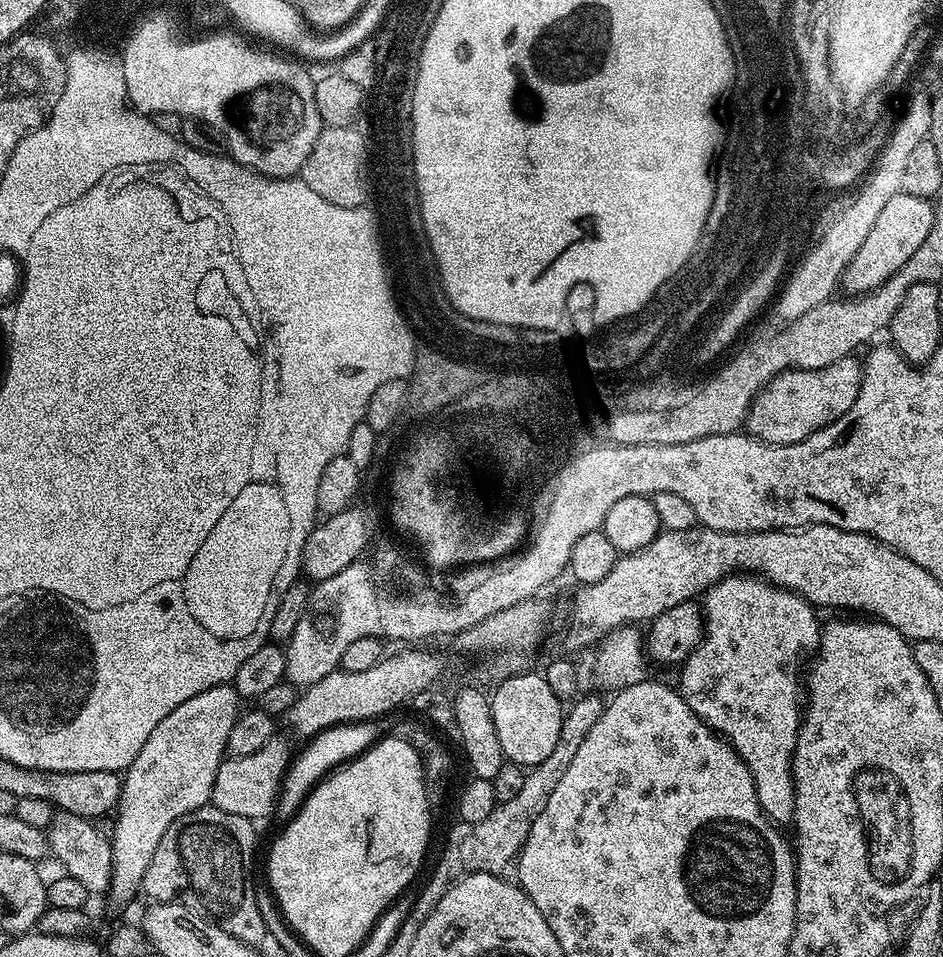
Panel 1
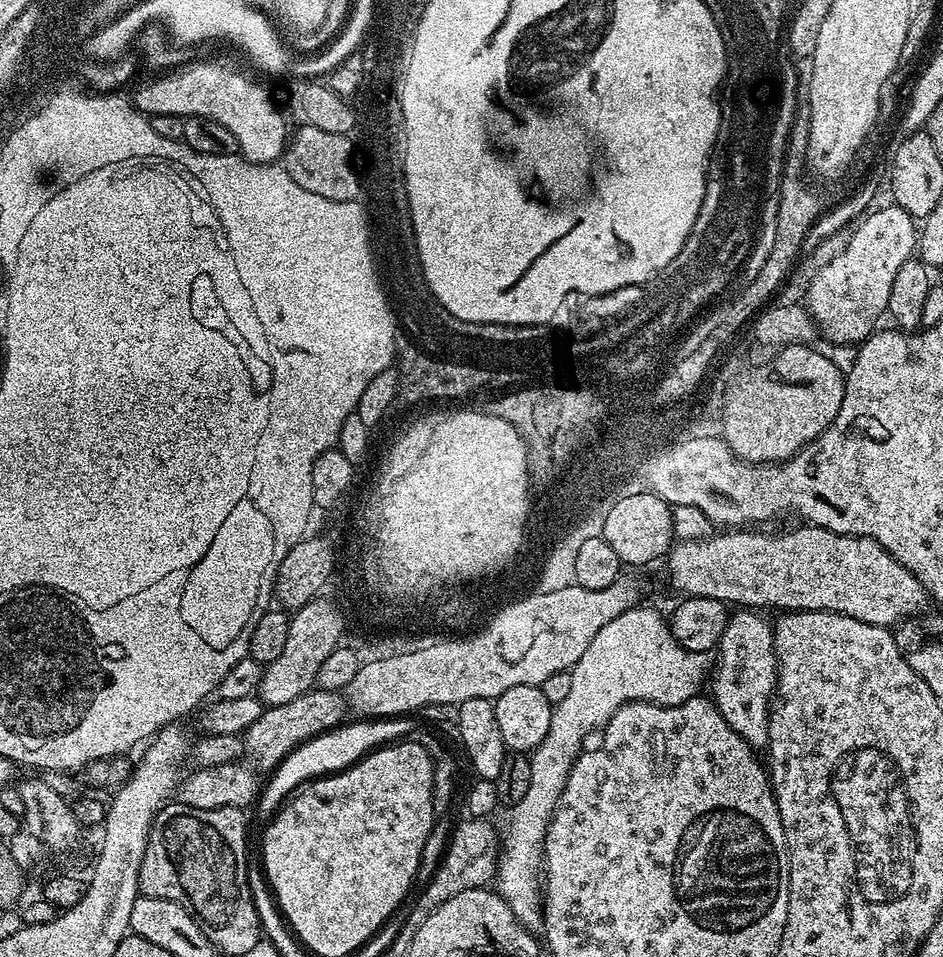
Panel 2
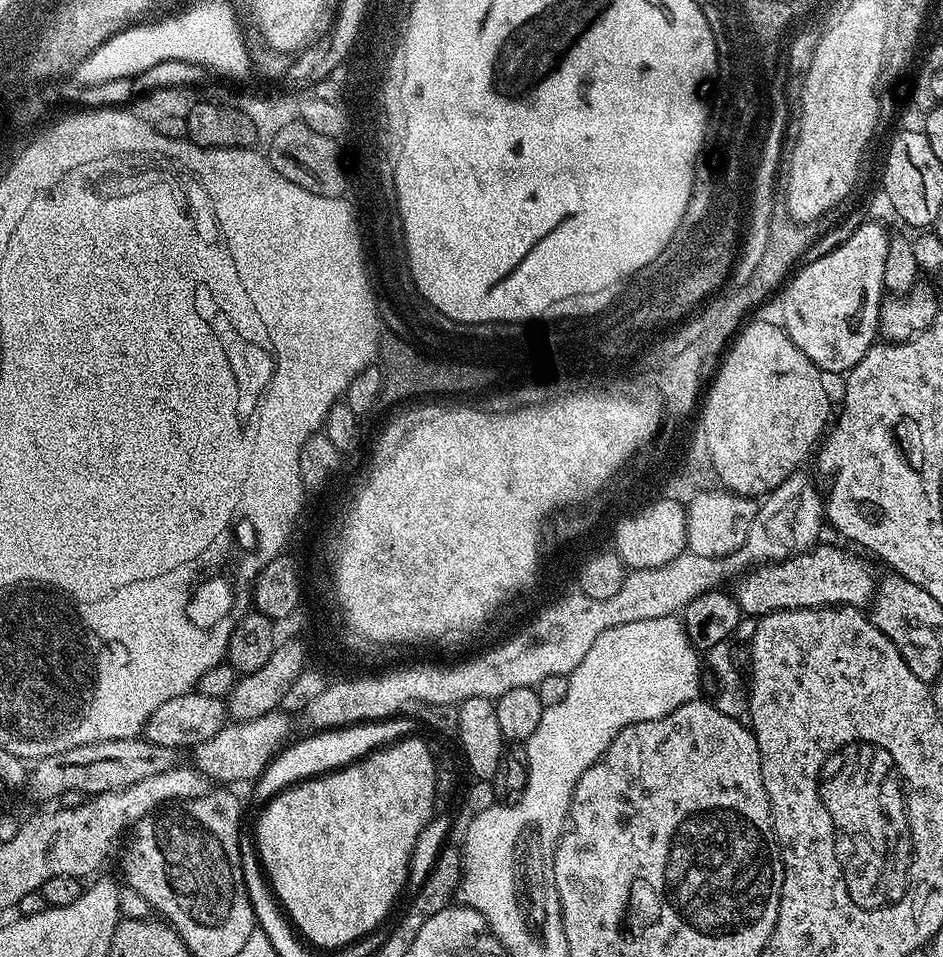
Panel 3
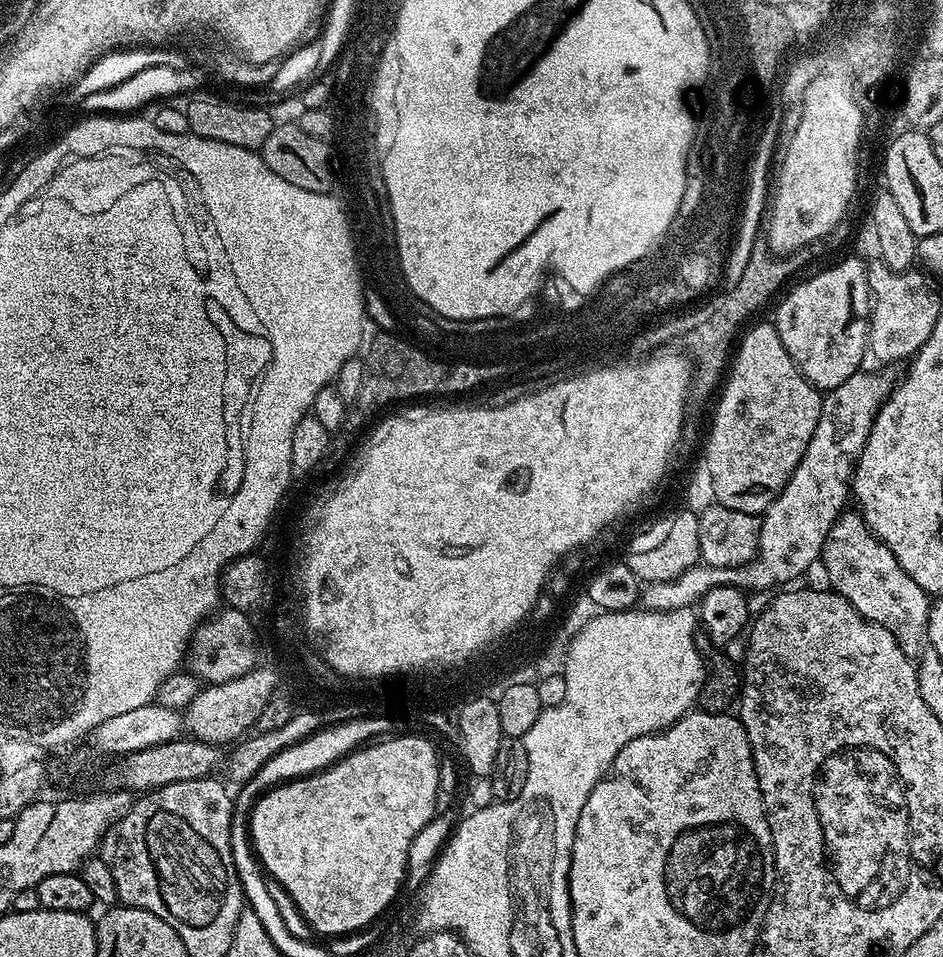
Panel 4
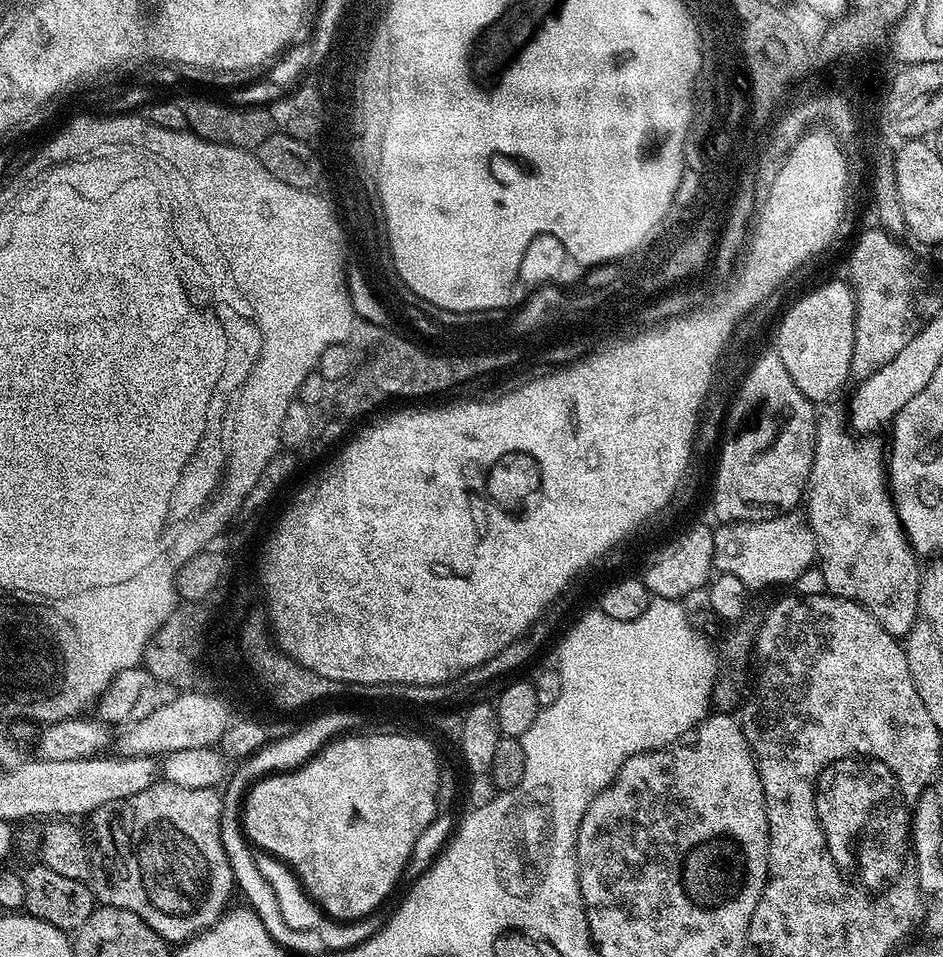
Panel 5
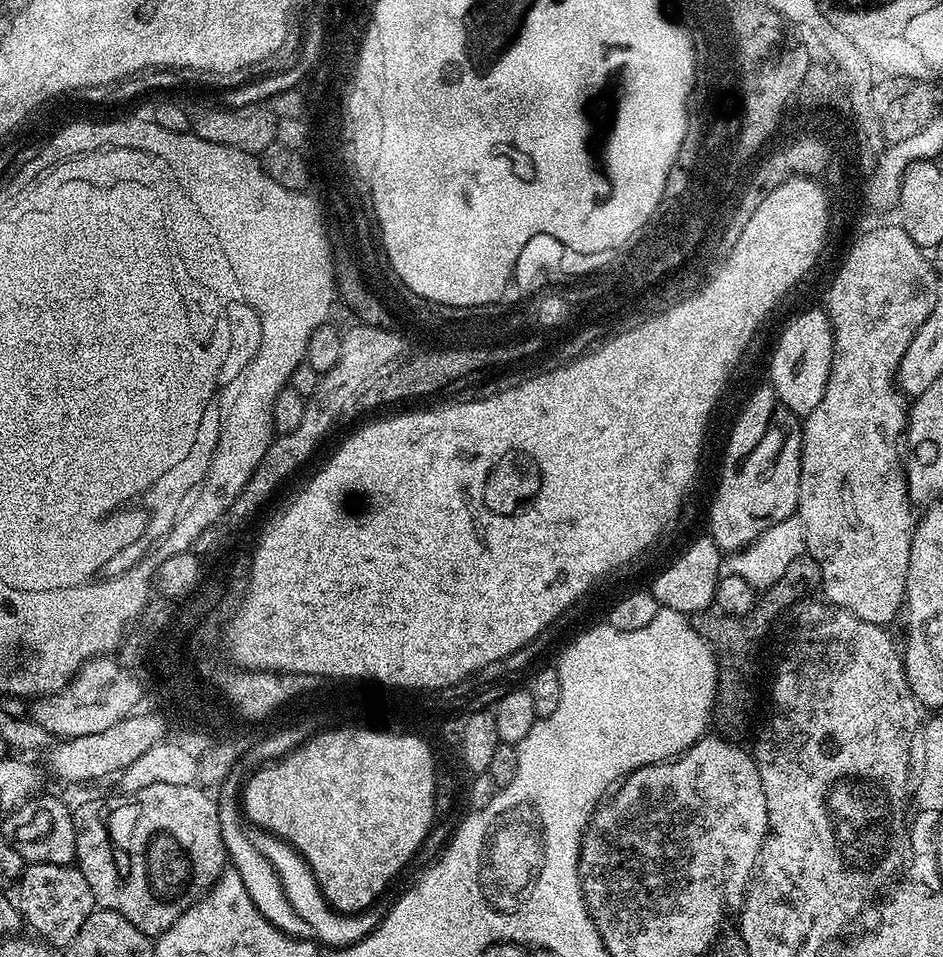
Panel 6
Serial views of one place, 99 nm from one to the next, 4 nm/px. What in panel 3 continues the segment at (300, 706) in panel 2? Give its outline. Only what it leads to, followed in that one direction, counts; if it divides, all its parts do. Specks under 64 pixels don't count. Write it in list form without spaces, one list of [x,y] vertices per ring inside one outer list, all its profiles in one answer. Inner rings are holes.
[[[277,710],[262,718],[225,723],[213,737],[195,746],[194,767],[209,781],[221,780],[224,786],[236,786],[232,784],[240,784],[243,780],[254,782],[268,768],[273,756],[285,747],[287,736],[292,732],[291,722],[287,712]]]

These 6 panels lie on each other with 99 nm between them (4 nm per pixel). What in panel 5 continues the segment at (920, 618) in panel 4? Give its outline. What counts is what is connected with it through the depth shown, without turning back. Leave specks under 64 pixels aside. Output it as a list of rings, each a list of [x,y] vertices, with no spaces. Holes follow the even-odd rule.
[[[828,412],[816,421],[816,445],[814,458],[808,475],[806,523],[816,543],[816,560],[824,575],[824,584],[829,593],[861,604],[891,636],[907,637],[916,621],[916,602],[920,589],[921,565],[913,552],[896,508],[892,505],[892,495],[888,490],[886,477],[886,448],[876,438],[857,438],[846,427],[843,415]]]

